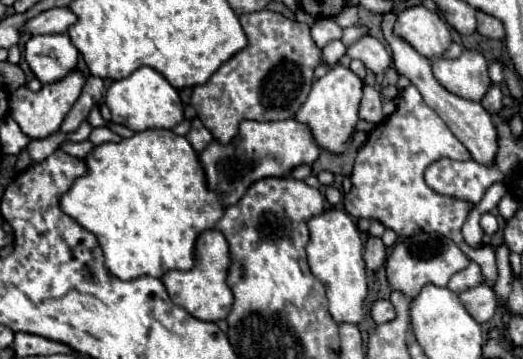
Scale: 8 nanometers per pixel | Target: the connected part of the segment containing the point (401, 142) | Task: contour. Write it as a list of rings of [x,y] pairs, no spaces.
[[[410,84],[402,90],[394,114],[382,120],[374,130],[370,130],[366,144],[358,150],[350,176],[352,190],[344,194],[344,208],[354,218],[382,222],[398,236],[410,236],[416,230],[422,230],[438,232],[454,240],[458,248],[462,248],[462,252],[466,252],[466,256],[482,268],[484,282],[492,288],[498,280],[494,246],[482,244],[478,248],[472,248],[466,244],[460,232],[466,216],[474,206],[466,200],[434,192],[424,180],[424,170],[440,158],[470,160],[470,152],[450,132],[446,122],[422,100],[416,86]]]

